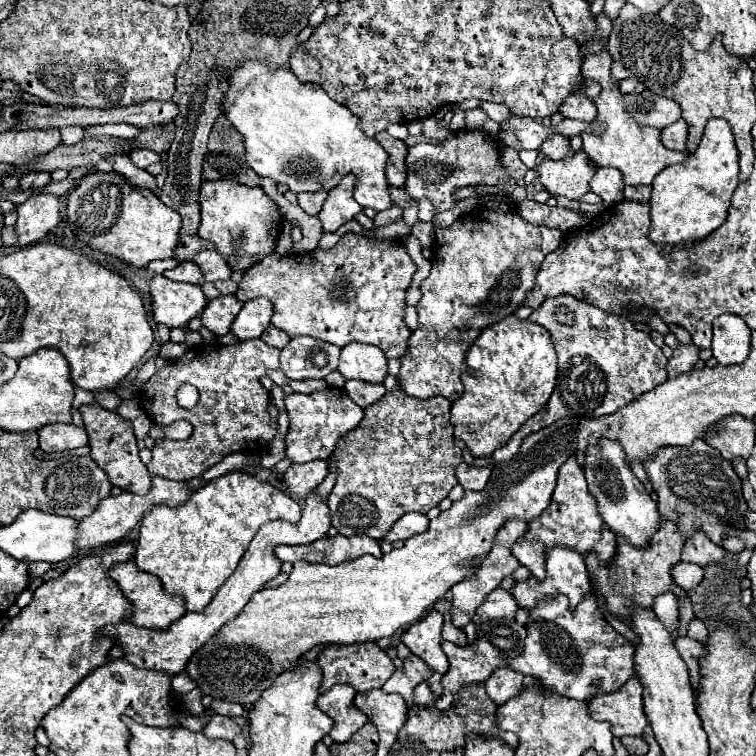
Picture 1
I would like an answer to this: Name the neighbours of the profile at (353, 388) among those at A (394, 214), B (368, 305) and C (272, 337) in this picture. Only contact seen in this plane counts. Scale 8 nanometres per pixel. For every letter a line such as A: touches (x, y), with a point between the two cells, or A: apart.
A: apart
B: apart
C: apart

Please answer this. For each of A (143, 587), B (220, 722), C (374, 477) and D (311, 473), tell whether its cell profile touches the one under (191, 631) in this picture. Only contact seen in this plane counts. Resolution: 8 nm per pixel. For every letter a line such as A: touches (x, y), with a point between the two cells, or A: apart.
A: touches (154, 627)
B: apart
C: touches (329, 511)
D: touches (309, 493)

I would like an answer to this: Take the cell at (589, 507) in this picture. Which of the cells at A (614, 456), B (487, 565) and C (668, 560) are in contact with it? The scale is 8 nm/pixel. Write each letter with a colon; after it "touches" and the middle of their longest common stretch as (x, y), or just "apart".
A: touches (596, 503)
B: touches (515, 542)
C: touches (599, 558)

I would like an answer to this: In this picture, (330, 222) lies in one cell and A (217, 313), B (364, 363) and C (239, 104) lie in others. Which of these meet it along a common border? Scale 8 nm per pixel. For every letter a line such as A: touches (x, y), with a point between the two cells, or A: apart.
A: apart
B: apart
C: touches (353, 188)

